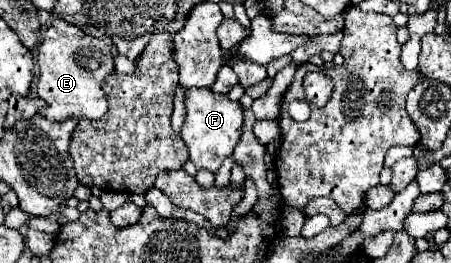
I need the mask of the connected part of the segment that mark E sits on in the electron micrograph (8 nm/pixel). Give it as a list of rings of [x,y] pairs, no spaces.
[[[53,19],[37,47],[37,63],[41,69],[37,91],[47,103],[47,107],[39,109],[39,115],[53,121],[63,121],[69,115],[97,121],[107,113],[107,97],[101,91],[101,81],[113,71],[113,53],[105,39],[93,37],[65,19]]]

